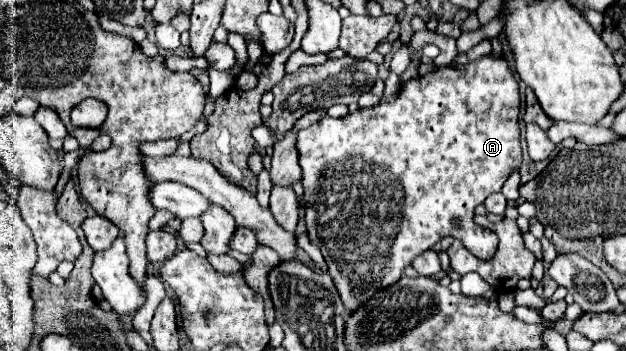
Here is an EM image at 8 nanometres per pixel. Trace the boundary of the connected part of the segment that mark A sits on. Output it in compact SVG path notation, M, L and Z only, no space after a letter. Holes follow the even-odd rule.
M488 54L484 58L470 62L468 66L462 66L462 68L444 66L432 74L410 80L402 88L402 92L396 96L396 100L392 100L390 104L378 104L376 108L370 108L370 110L358 110L344 118L326 116L326 120L320 120L298 132L296 148L300 152L300 166L302 166L302 180L304 180L304 198L306 198L306 216L304 218L306 218L306 226L308 226L308 236L310 236L312 244L316 244L322 250L322 256L328 264L328 272L336 282L340 298L344 300L346 316L348 316L348 312L352 312L352 308L358 308L364 300L368 300L368 296L374 296L376 290L400 280L402 270L406 266L410 266L410 262L420 252L430 250L442 236L458 238L478 258L484 258L484 260L492 258L492 254L496 252L496 234L474 224L474 208L478 204L482 204L490 194L500 192L508 174L514 168L520 168L520 164L522 164L518 114L520 114L518 82L516 82L514 74L510 72L506 60L494 58L494 54ZM454 220L460 220L460 224L456 226Z

